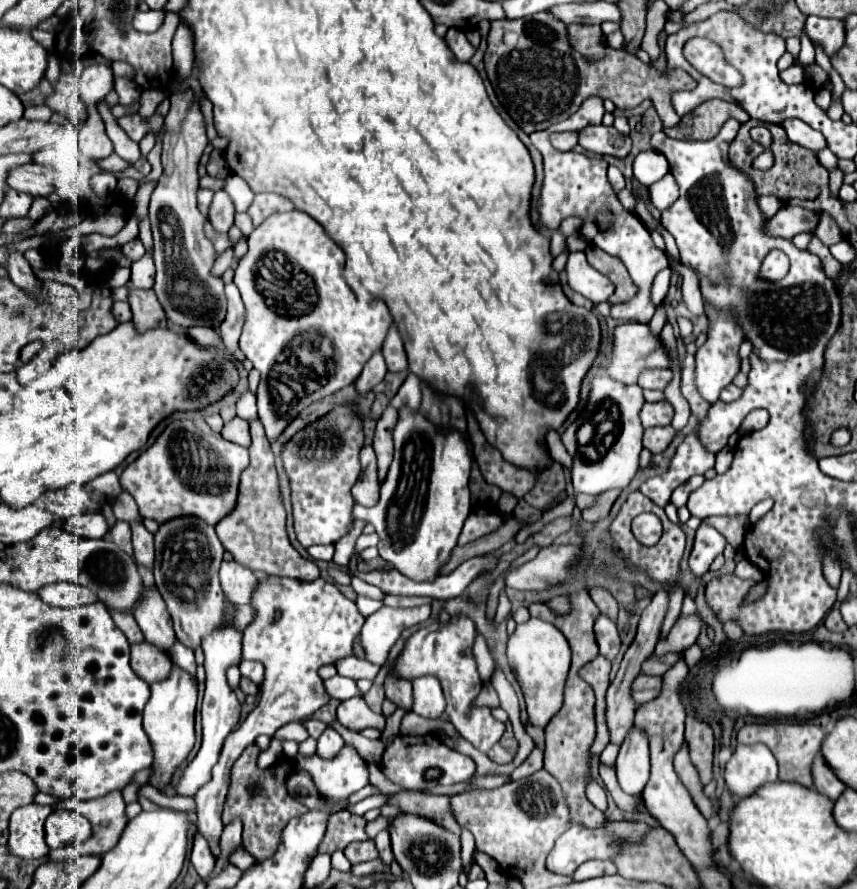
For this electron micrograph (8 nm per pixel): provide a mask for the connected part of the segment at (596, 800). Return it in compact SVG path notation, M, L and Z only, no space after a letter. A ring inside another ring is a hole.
M588 780L586 782L586 798L598 808L598 810L606 810L606 792L602 786L596 784L596 780Z

